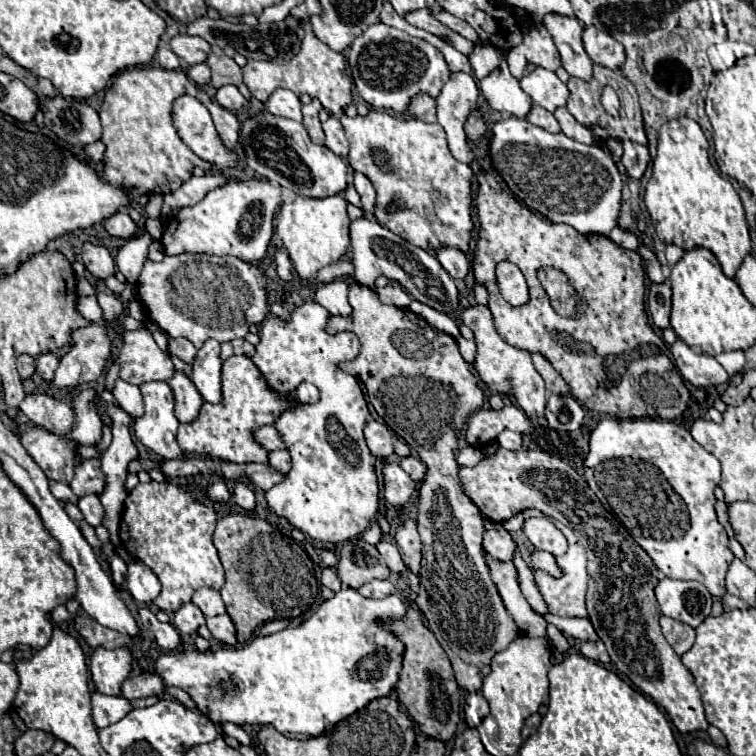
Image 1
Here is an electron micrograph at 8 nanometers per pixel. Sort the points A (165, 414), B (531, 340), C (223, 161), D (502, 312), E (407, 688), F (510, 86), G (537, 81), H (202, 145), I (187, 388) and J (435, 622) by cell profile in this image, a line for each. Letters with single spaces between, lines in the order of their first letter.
A
B D
C H
E
F
G
I
J

